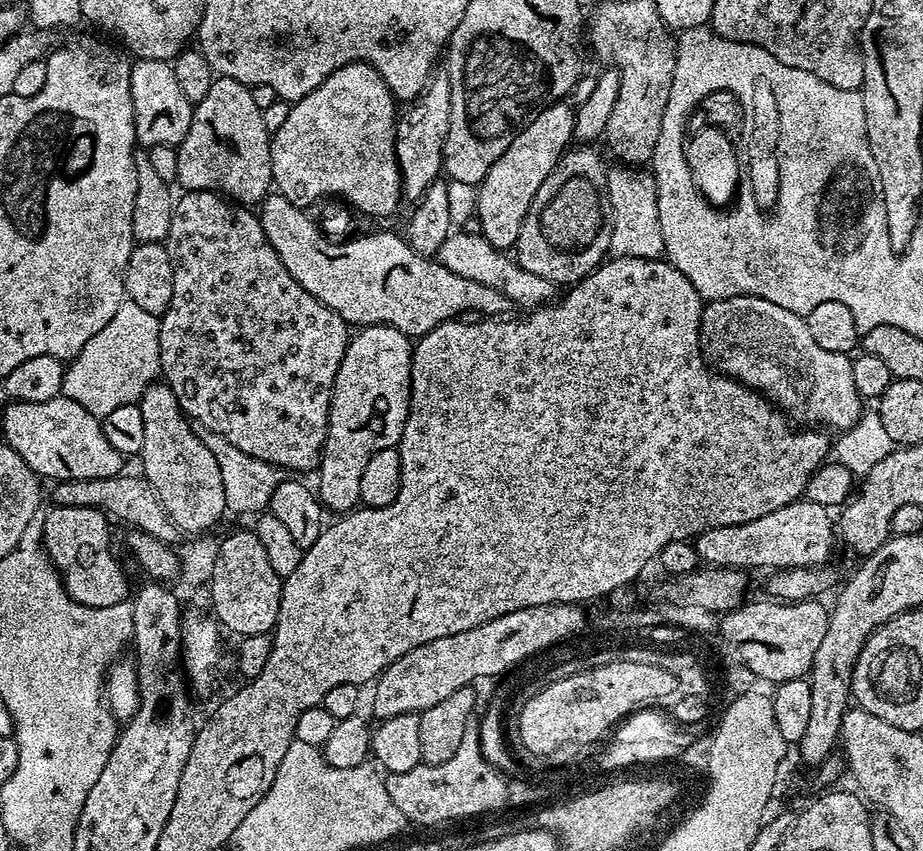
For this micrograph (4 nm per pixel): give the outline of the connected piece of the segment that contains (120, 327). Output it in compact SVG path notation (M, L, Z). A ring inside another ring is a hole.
M125 299L118 306L118 314L65 367L62 394L90 410L90 414L103 418L118 406L137 403L160 375L160 317Z

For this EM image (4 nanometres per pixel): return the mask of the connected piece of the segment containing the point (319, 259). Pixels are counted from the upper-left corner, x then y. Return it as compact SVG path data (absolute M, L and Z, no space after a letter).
M269 194L258 208L262 230L270 246L274 246L278 258L282 258L282 266L290 270L294 282L298 282L302 290L314 294L318 302L330 306L330 310L337 312L349 326L385 324L405 332L409 338L419 338L434 330L434 326L468 313L479 314L484 318L496 318L507 313L504 311L510 308L510 301L498 290L482 286L478 282L470 282L470 278L462 278L462 274L446 270L446 266L442 266L439 259L418 254L408 245L403 235L372 232L369 236L360 236L357 240L339 244L317 221L315 224L308 214L305 209L294 206L294 202L279 194Z

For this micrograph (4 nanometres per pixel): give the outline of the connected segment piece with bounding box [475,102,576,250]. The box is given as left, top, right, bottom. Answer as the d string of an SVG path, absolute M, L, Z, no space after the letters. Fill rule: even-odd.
M568 102L541 108L504 147L498 162L490 166L486 178L476 189L475 214L475 219L480 220L479 231L488 239L490 246L508 250L515 245L522 222L530 210L530 202L534 202L534 194L538 194L538 186L546 182L550 170L554 170L569 147L568 142L573 141L575 117L573 105L568 105Z

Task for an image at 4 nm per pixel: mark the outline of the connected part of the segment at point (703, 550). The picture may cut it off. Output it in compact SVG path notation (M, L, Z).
M801 498L782 506L782 510L770 510L770 514L762 514L762 518L754 518L754 522L746 522L738 526L718 526L714 530L706 530L695 537L696 553L705 565L713 568L768 568L767 570L783 570L786 568L818 568L829 563L836 544L838 548L838 528L830 517L829 509L818 502Z

